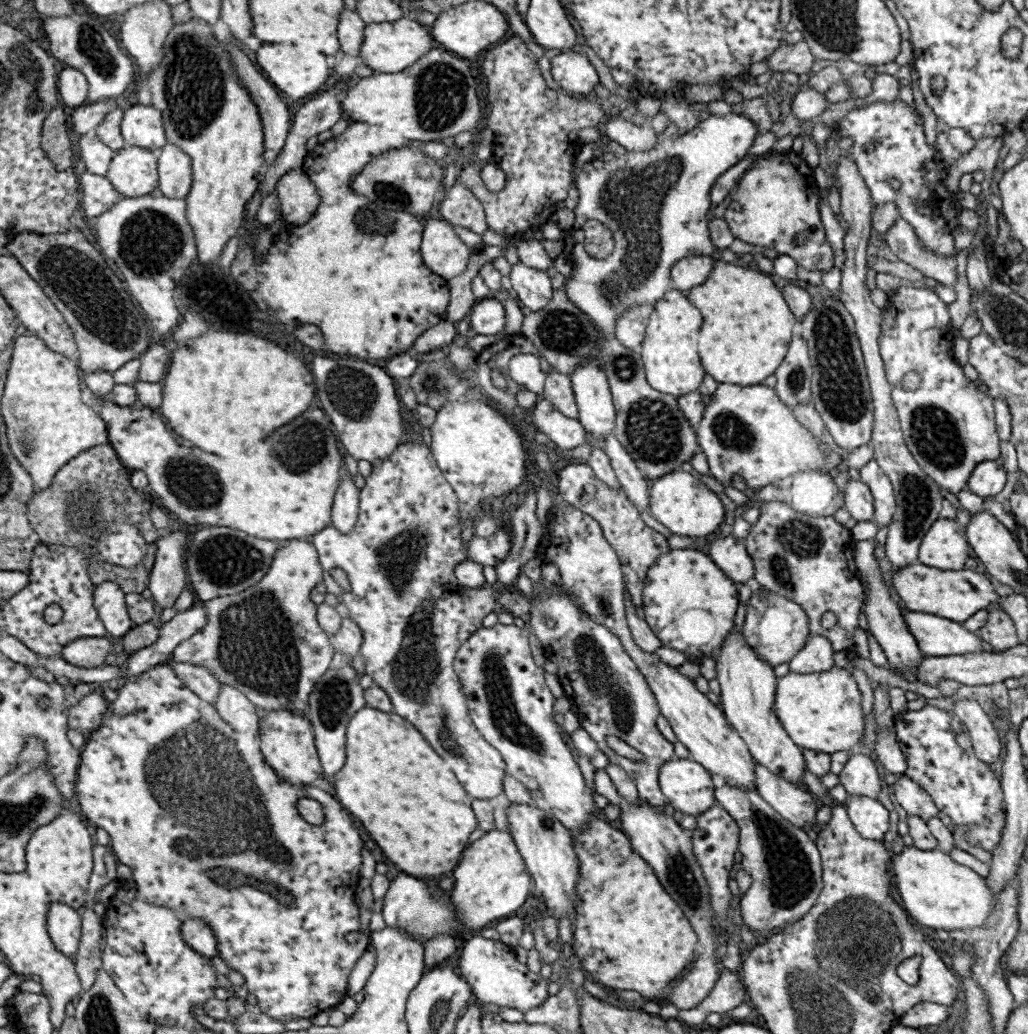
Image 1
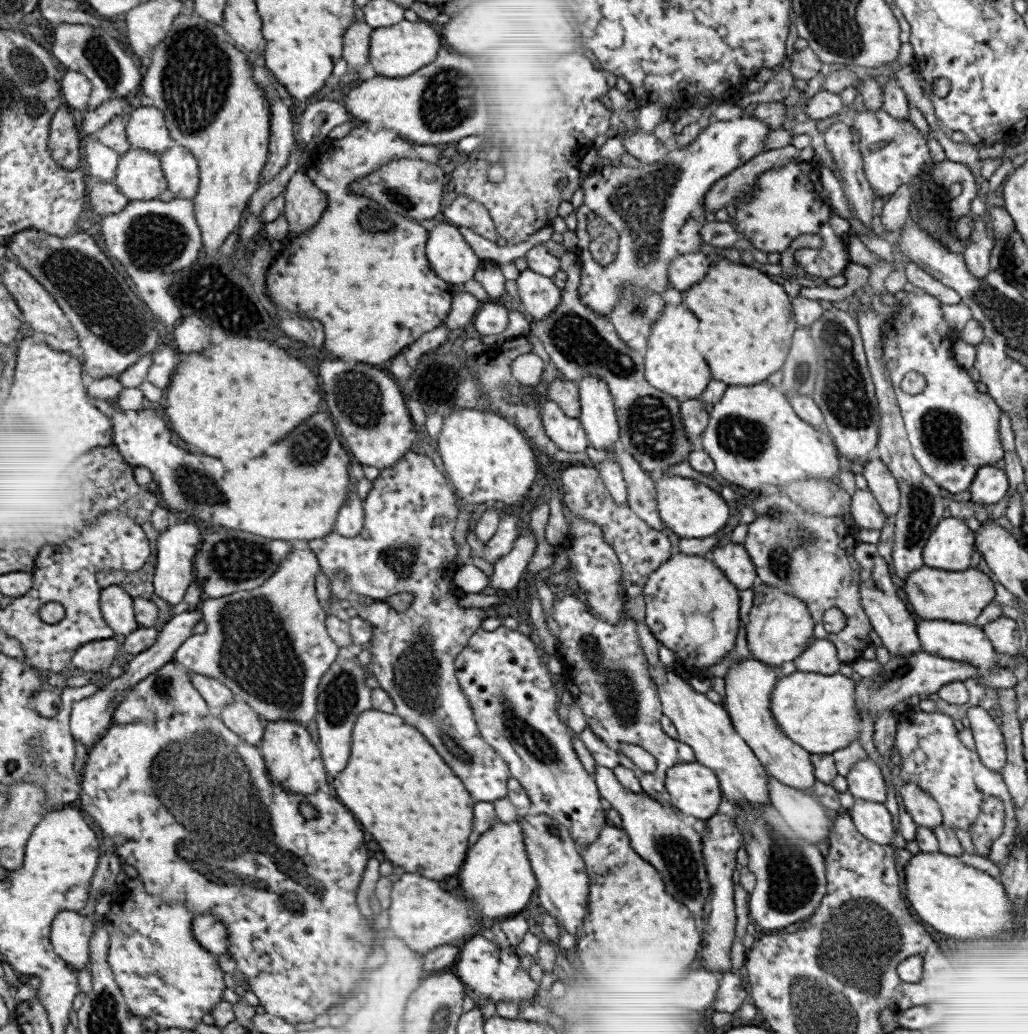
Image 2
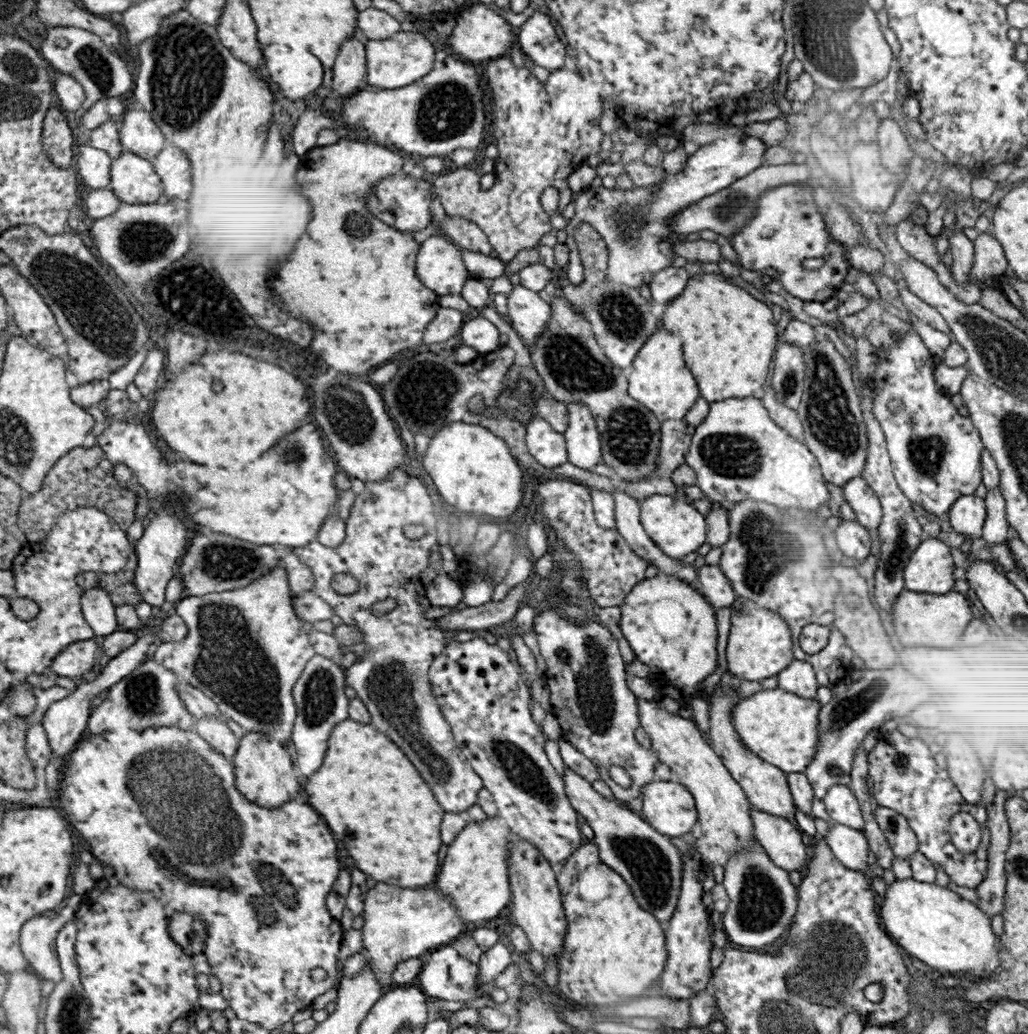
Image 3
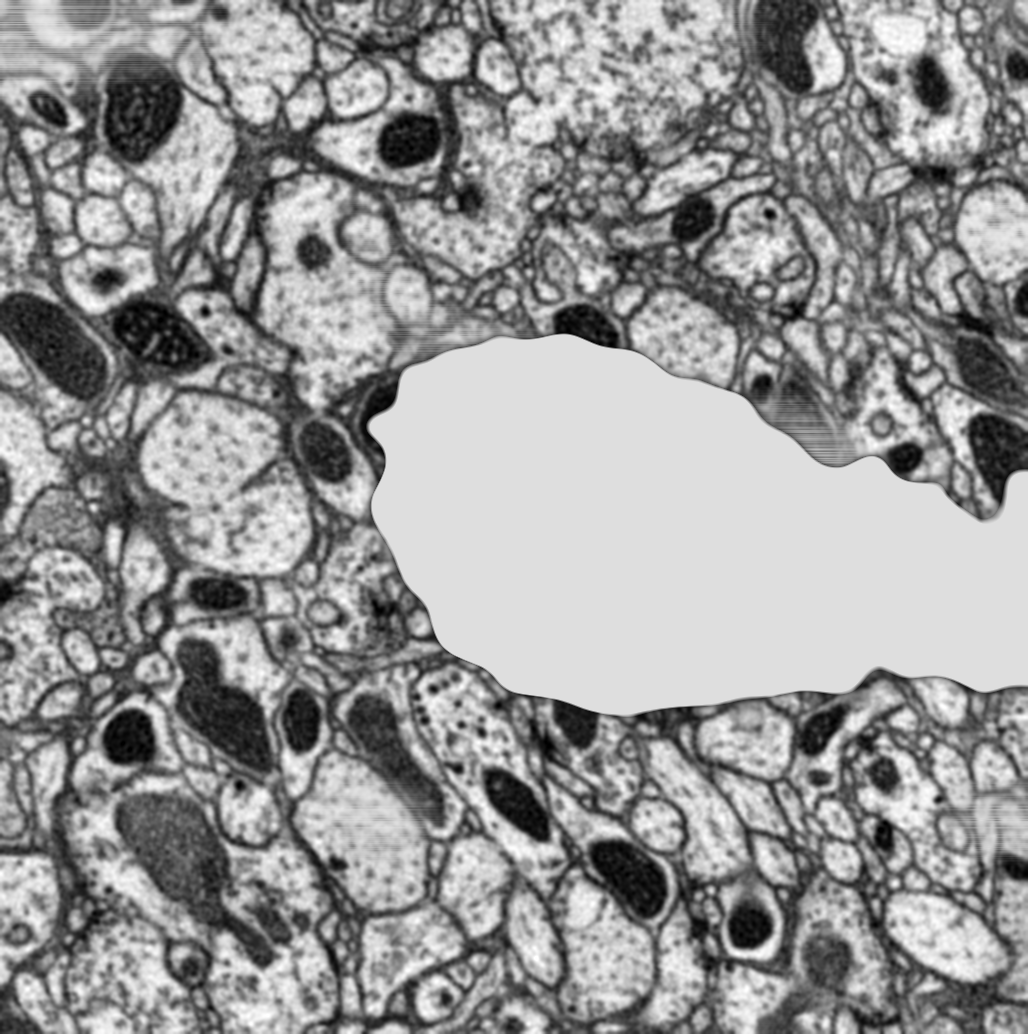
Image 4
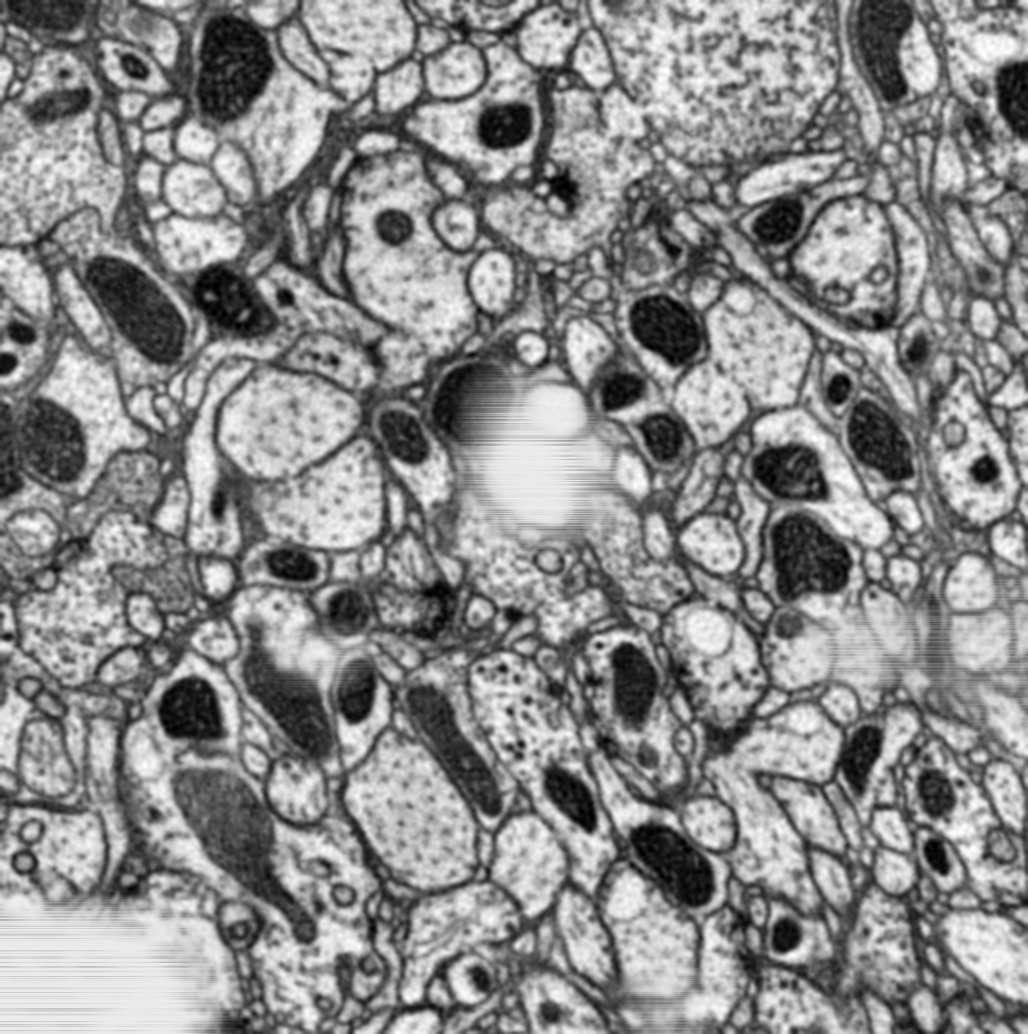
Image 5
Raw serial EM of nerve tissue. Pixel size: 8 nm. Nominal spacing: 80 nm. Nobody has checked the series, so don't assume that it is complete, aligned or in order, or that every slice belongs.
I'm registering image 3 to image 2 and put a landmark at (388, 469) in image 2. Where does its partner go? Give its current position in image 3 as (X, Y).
(366, 476)

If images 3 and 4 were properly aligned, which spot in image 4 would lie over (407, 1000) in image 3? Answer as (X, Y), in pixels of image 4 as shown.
(398, 1026)

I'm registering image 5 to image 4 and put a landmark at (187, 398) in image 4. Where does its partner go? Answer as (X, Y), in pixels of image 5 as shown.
(260, 366)

